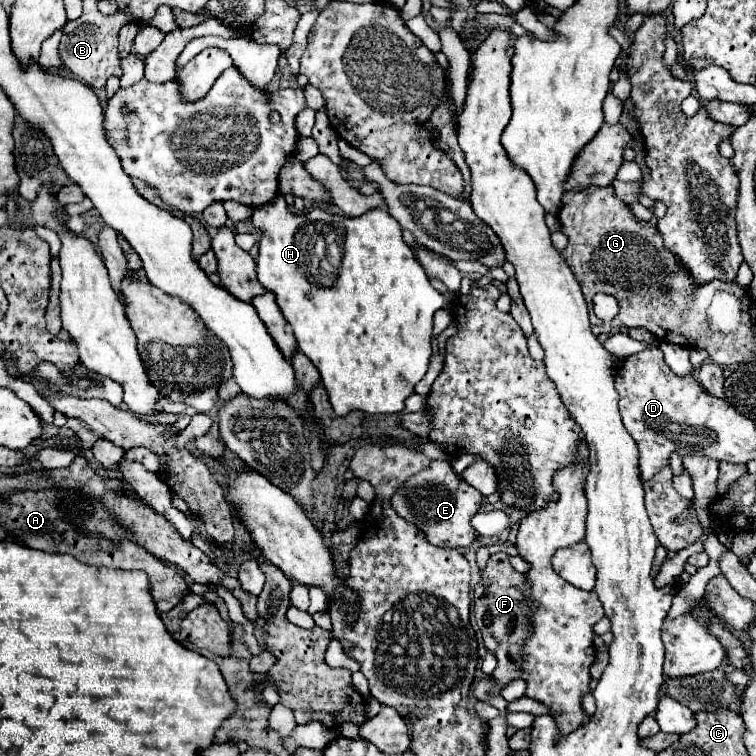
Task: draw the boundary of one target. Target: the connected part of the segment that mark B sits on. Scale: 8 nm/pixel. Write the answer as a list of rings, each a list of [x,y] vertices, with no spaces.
[[[84,10],[84,16],[78,20],[70,20],[62,30],[60,40],[60,58],[62,64],[84,84],[92,88],[102,88],[110,76],[122,76],[120,70],[120,58],[118,58],[118,30],[128,24],[126,16],[120,16],[120,12],[104,16],[100,12]]]

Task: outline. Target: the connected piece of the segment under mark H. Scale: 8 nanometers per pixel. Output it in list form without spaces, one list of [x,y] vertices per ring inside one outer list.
[[[278,192],[274,202],[262,204],[254,208],[252,212],[252,226],[260,234],[260,254],[258,254],[258,282],[276,294],[278,306],[284,314],[284,318],[294,328],[294,336],[298,340],[298,348],[310,356],[312,364],[320,370],[322,382],[326,384],[326,390],[330,392],[330,404],[334,406],[336,414],[346,414],[348,410],[362,410],[366,414],[394,414],[404,408],[404,400],[414,392],[416,382],[426,374],[428,370],[428,358],[432,354],[432,316],[438,308],[444,308],[444,304],[450,300],[450,294],[440,294],[436,288],[430,286],[430,280],[424,272],[424,268],[418,264],[412,248],[402,240],[402,228],[400,224],[384,210],[368,210],[366,214],[358,218],[344,218],[338,214],[332,214],[324,208],[312,206],[304,210],[302,214],[290,212],[284,196]]]

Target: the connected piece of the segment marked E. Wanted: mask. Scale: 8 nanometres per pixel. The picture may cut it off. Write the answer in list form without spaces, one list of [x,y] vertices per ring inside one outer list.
[[[436,460],[430,464],[430,468],[422,470],[418,476],[412,476],[402,486],[402,492],[394,494],[392,504],[402,518],[418,524],[418,528],[426,532],[426,538],[436,546],[468,548],[478,538],[476,530],[470,526],[470,518],[478,512],[482,494],[474,492],[470,484],[464,484],[464,480],[454,474],[450,462],[446,460]]]

